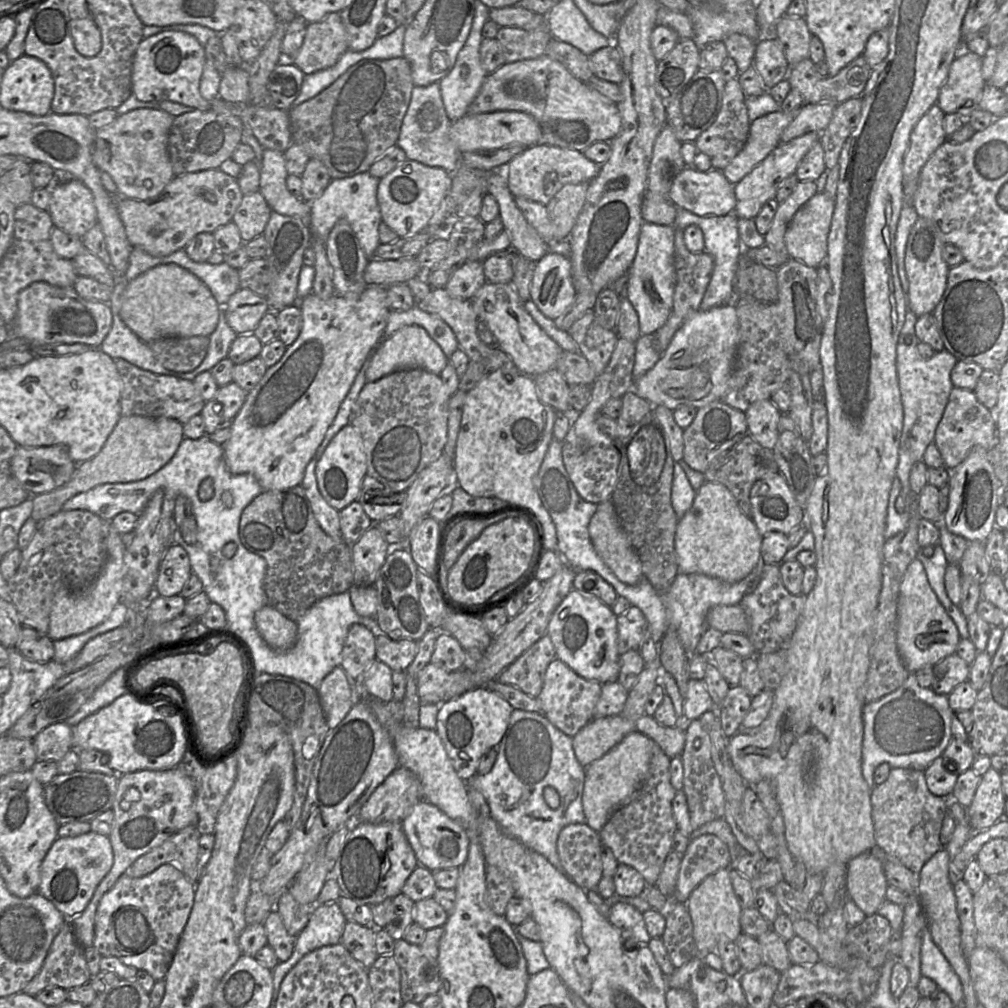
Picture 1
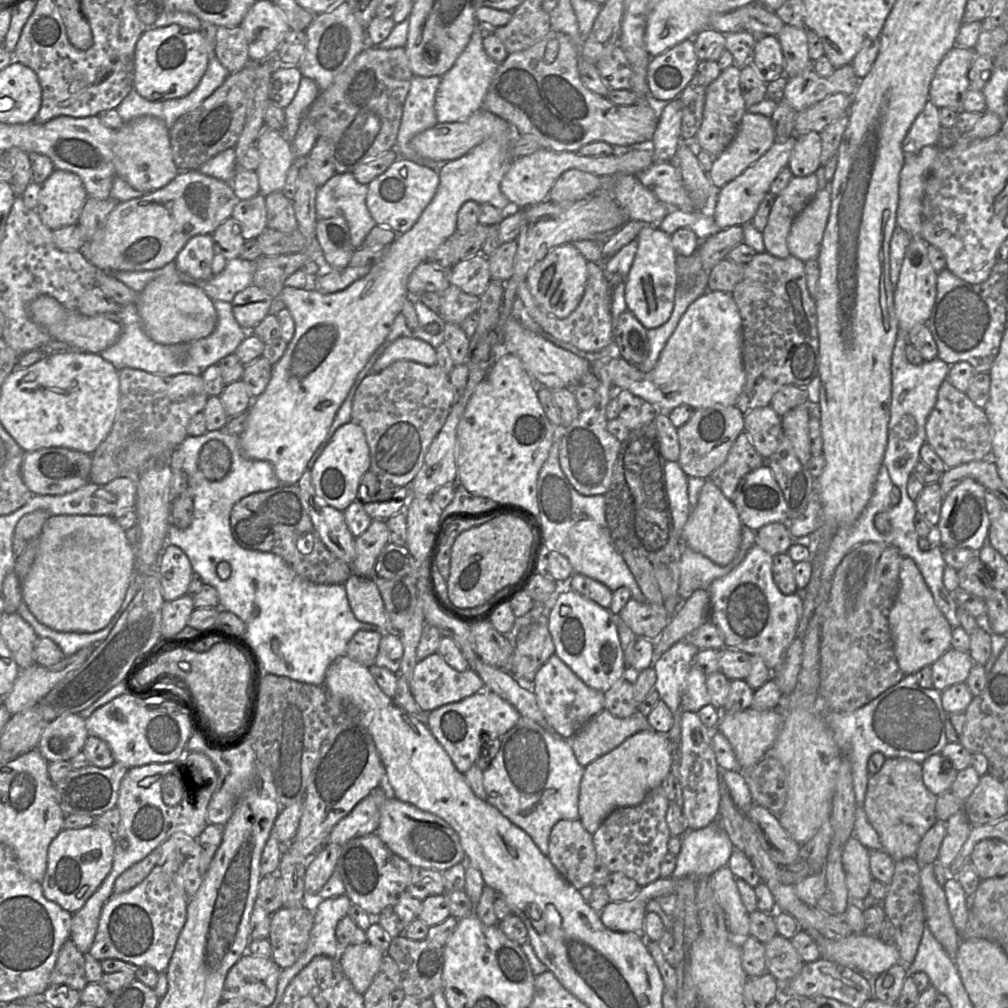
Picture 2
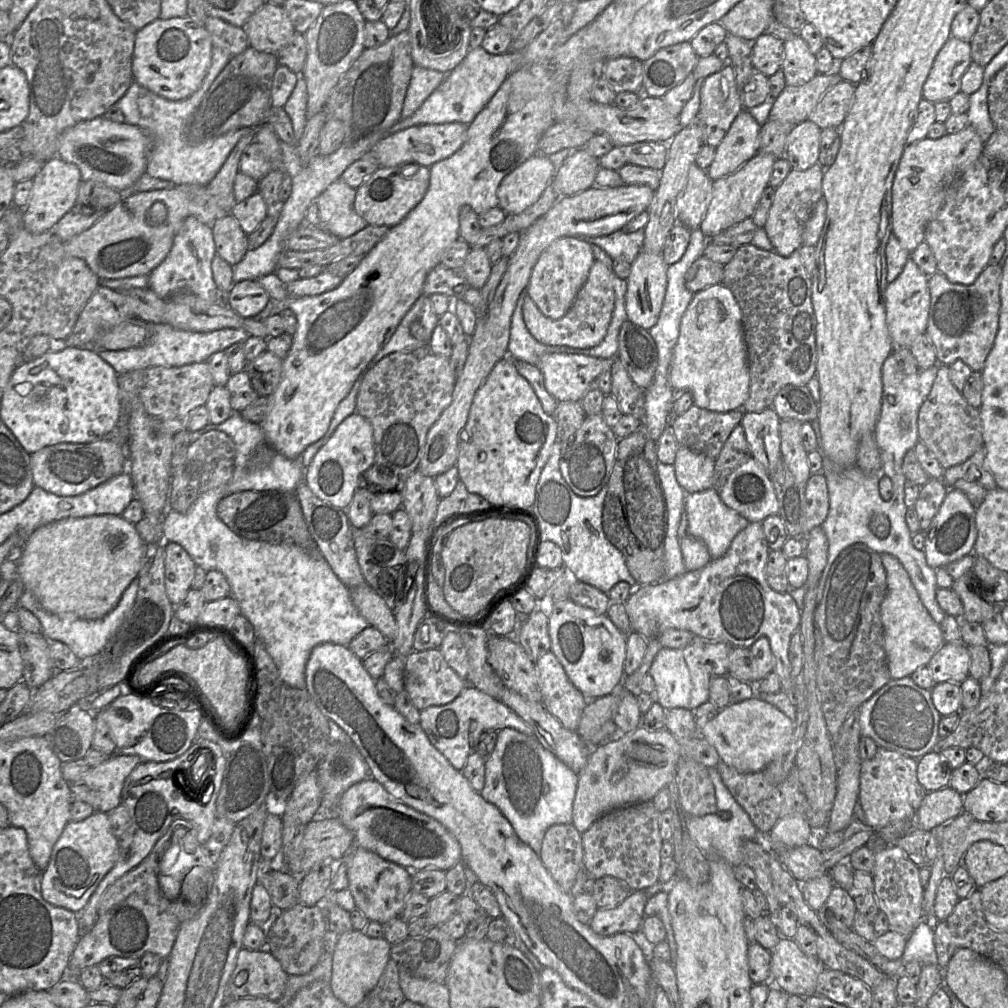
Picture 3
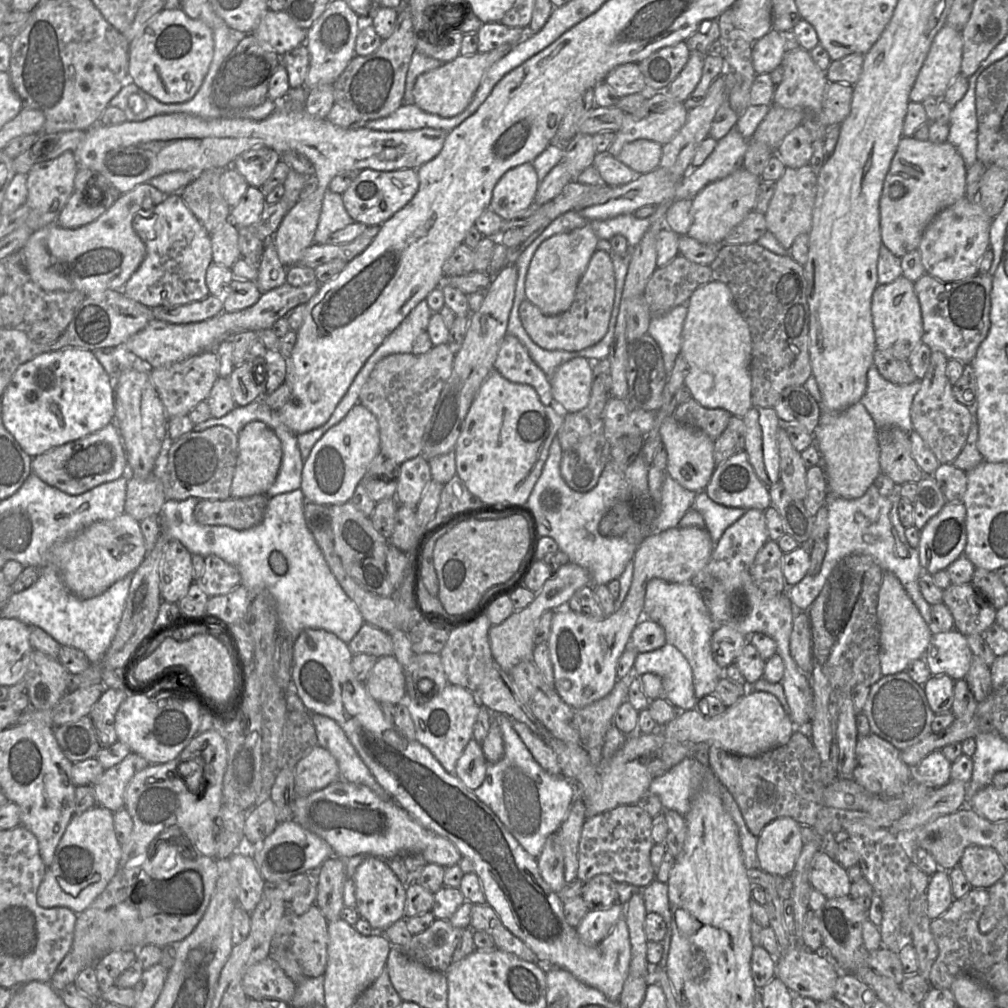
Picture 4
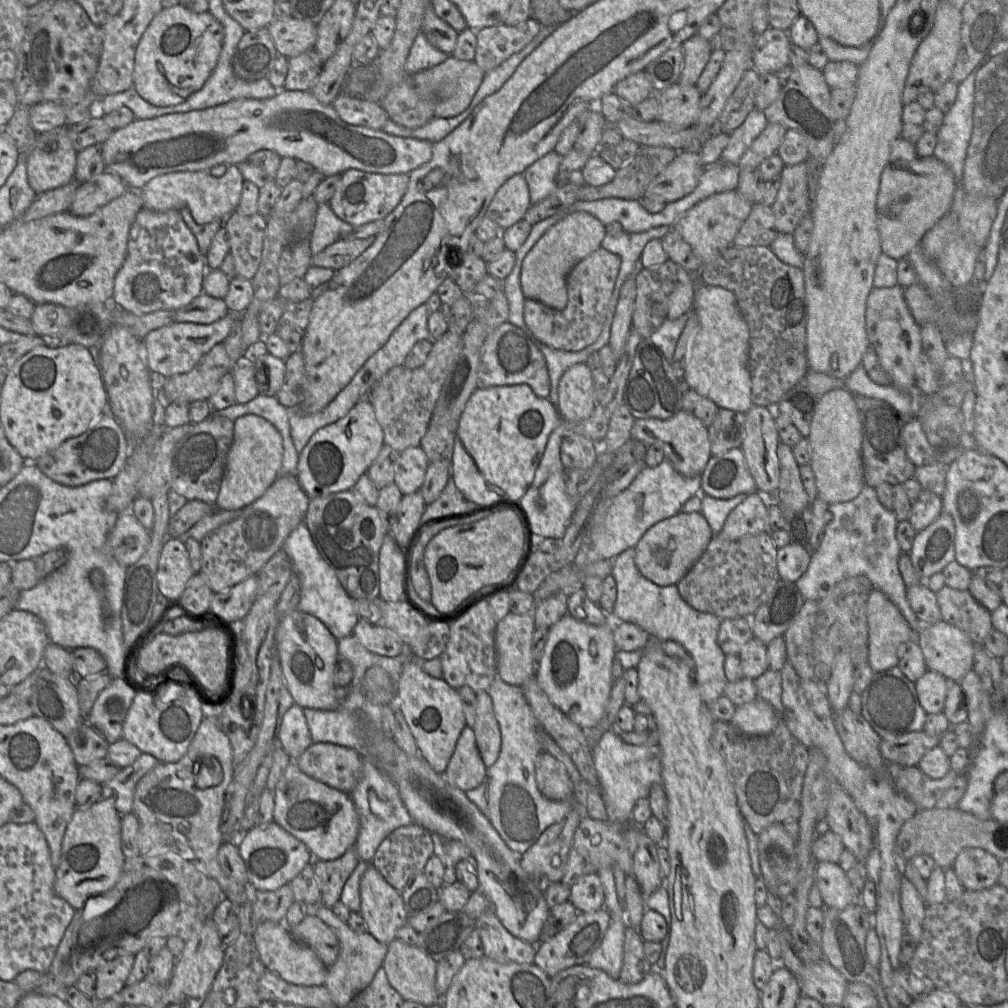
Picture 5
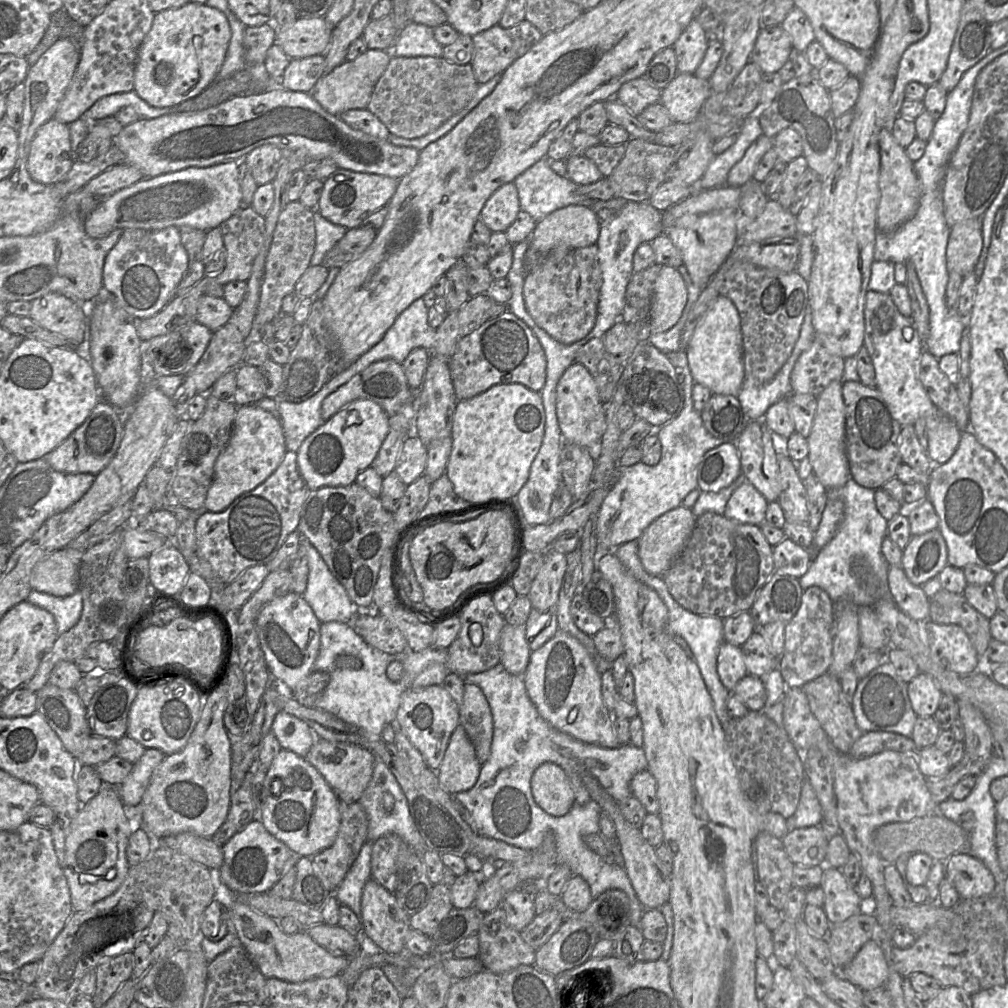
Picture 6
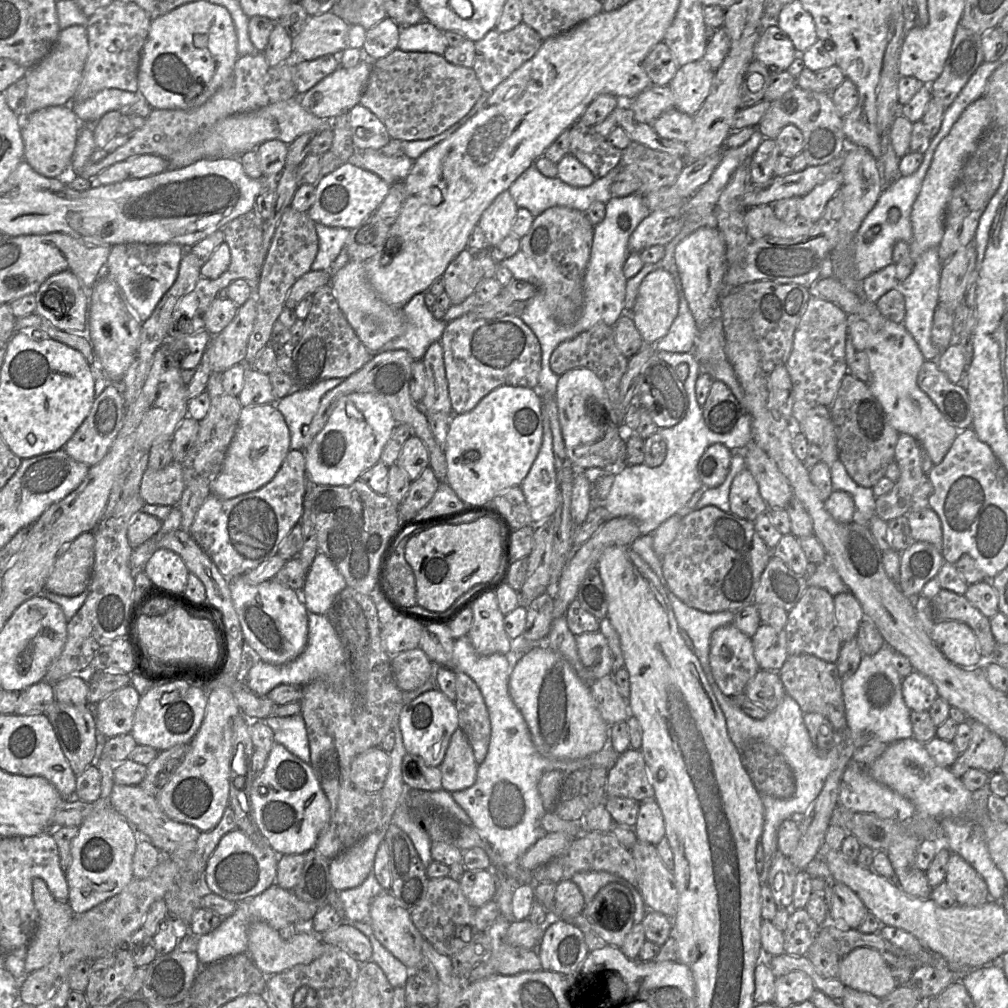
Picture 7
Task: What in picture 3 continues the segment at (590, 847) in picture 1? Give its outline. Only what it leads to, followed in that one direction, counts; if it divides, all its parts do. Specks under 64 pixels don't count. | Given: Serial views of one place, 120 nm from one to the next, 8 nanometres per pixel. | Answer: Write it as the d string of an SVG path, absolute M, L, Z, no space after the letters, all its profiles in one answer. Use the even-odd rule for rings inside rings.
M572 823L551 826L538 856L555 882L568 893L583 867L582 834Z

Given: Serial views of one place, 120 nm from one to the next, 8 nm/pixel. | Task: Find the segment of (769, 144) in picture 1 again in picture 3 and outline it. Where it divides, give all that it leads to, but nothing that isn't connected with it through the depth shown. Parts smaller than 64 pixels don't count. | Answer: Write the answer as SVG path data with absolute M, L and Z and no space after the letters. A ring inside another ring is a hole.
M743 109L732 123L721 143L716 148L712 163L707 169L714 181L737 171L759 151L761 126Z

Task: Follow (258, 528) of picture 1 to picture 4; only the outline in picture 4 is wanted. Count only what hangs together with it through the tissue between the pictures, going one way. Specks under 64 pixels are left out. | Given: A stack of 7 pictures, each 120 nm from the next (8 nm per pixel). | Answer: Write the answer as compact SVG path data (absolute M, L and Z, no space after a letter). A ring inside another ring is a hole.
M266 494L226 500L201 499L195 506L194 518L202 525L248 530L262 521L268 500Z

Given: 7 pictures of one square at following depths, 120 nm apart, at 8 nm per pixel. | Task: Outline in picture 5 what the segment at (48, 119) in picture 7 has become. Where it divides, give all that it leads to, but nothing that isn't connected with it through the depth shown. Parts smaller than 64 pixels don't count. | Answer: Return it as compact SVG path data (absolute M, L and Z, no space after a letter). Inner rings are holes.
M66 127L55 128L58 147L46 151L33 147L27 153L27 179L36 194L63 186L74 180L77 151Z

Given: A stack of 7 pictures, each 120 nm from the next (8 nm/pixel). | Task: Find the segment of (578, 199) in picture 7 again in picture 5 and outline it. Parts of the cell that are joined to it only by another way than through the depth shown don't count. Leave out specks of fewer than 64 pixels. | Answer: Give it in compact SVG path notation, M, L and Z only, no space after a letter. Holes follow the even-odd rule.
M553 150L524 170L523 175L528 184L531 205L542 201L558 187L561 159L562 156Z

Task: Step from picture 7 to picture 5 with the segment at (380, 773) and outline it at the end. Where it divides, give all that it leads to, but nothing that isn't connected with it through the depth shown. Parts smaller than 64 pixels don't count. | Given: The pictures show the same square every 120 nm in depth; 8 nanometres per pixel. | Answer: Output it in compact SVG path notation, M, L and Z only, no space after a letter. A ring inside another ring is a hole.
M313 742L300 757L292 760L306 775L348 794L362 777L361 755L354 749L337 744Z

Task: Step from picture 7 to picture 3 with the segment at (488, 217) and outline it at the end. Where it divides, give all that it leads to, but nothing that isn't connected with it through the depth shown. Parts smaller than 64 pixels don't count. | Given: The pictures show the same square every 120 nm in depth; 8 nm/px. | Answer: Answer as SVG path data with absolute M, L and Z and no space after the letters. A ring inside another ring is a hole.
M536 153L503 178L497 188L499 207L507 215L520 214L538 200L554 174L548 156Z

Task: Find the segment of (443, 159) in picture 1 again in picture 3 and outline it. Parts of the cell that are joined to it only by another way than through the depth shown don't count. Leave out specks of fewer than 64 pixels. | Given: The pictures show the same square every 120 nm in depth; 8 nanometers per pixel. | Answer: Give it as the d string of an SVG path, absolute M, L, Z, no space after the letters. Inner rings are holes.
M415 65L405 96L401 117L407 118L416 112L442 83L446 75L440 71Z

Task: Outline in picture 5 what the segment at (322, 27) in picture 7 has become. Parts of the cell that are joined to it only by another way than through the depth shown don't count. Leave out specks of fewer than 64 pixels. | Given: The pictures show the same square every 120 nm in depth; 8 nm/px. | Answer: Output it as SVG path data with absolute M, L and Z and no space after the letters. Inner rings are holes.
M274 18L268 29L279 55L291 58L315 47L317 24L312 22Z

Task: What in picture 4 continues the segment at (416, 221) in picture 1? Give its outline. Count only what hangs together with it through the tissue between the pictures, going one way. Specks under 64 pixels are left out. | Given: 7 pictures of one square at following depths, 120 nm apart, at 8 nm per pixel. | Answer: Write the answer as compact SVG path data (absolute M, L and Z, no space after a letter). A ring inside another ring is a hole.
M363 169L342 194L343 204L355 222L368 226L380 226L402 209L415 196L419 188L416 169L378 171Z

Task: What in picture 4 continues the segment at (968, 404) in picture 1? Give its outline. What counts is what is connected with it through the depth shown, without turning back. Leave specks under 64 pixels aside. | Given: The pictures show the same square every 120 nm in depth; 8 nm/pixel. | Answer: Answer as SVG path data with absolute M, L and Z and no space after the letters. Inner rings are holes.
M932 351L929 369L921 380L921 388L911 405L914 431L923 439L940 464L952 463L964 447L973 420L974 408L959 403L953 395L947 374L949 359L940 351Z

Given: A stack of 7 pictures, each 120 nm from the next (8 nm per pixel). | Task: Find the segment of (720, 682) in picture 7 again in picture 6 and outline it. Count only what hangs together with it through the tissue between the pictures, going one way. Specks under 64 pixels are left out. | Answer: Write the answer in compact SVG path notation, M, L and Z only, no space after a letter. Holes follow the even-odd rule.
M722 642L717 658L717 672L723 685L732 691L747 674L741 647Z

